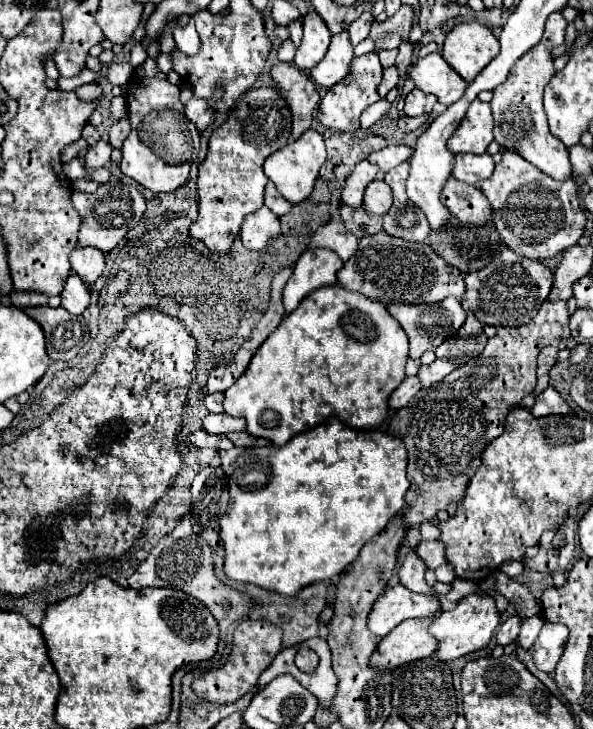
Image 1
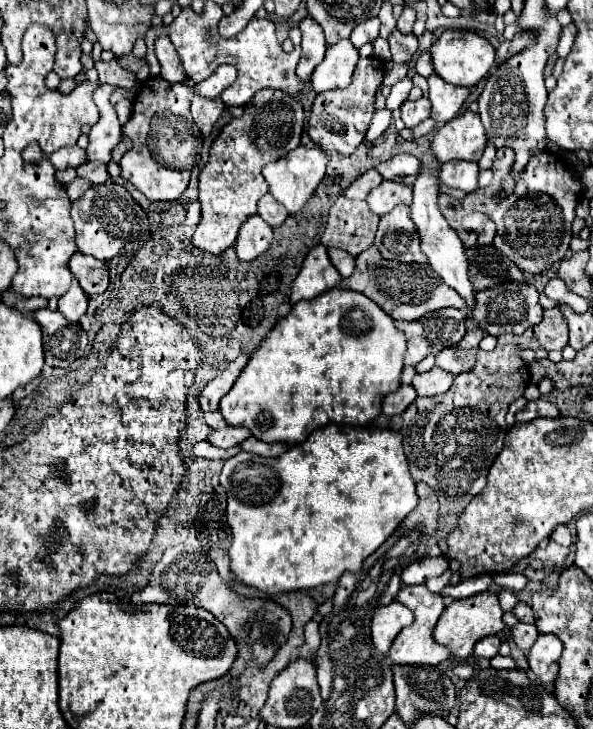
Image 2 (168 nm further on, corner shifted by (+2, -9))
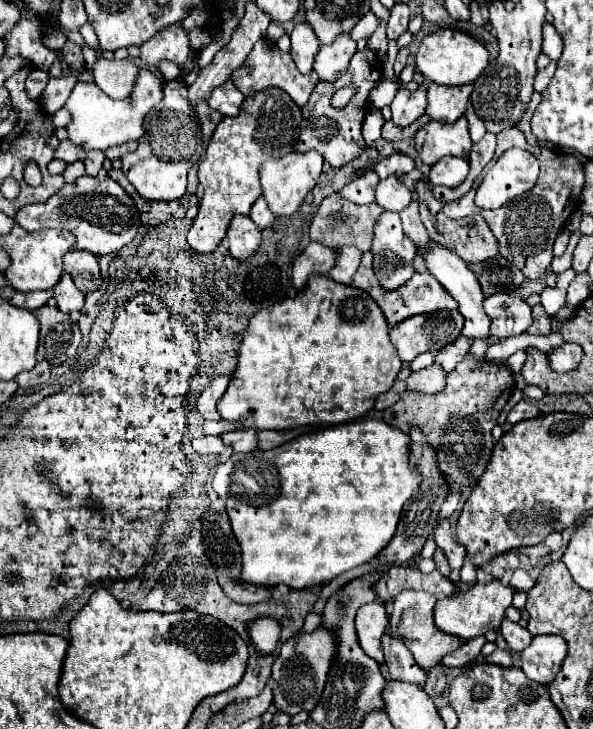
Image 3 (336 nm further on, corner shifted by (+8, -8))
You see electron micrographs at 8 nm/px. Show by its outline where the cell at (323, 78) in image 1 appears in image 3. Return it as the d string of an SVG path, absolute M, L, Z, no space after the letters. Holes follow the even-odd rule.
M349 34L337 36L333 44L321 46L321 50L315 56L313 70L319 74L321 80L335 82L339 76L343 76L343 72L347 72L349 60L355 54L355 50L357 50L357 44L355 40L351 40Z

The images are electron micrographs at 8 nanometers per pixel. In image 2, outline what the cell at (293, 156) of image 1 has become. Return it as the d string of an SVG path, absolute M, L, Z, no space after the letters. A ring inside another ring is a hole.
M297 147L295 151L289 151L285 157L269 163L263 167L263 177L269 183L269 193L287 207L289 213L301 211L301 207L307 203L307 199L313 195L315 187L325 177L327 167L327 155L323 149L317 147Z

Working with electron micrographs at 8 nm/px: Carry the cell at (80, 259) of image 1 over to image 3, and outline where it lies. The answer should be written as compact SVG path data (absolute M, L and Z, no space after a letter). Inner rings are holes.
M69 250L63 256L63 268L65 272L73 278L75 286L87 294L93 290L99 290L103 280L99 274L99 264L97 264L97 256L87 252L87 250Z

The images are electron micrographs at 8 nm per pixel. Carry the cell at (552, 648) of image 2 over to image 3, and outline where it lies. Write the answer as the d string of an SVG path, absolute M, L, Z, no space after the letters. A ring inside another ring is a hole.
M535 636L531 646L527 646L521 652L521 670L527 674L527 678L531 678L533 682L539 684L551 684L559 672L559 668L563 666L563 660L567 656L567 642L559 636Z

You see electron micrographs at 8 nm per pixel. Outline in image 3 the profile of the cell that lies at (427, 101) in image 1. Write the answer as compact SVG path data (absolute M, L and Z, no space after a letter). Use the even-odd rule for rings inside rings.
M423 82L417 90L407 90L407 88L401 88L393 102L391 102L391 110L393 110L393 122L401 128L417 122L423 114L425 114L425 106L427 106L427 82Z

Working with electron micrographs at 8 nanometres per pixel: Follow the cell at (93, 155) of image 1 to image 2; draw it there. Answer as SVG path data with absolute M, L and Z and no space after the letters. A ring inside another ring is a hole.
M101 85L93 93L93 99L99 107L101 119L91 127L87 159L109 163L111 161L111 149L119 143L119 137L121 137L121 125L117 121L117 113L109 103L109 85Z

